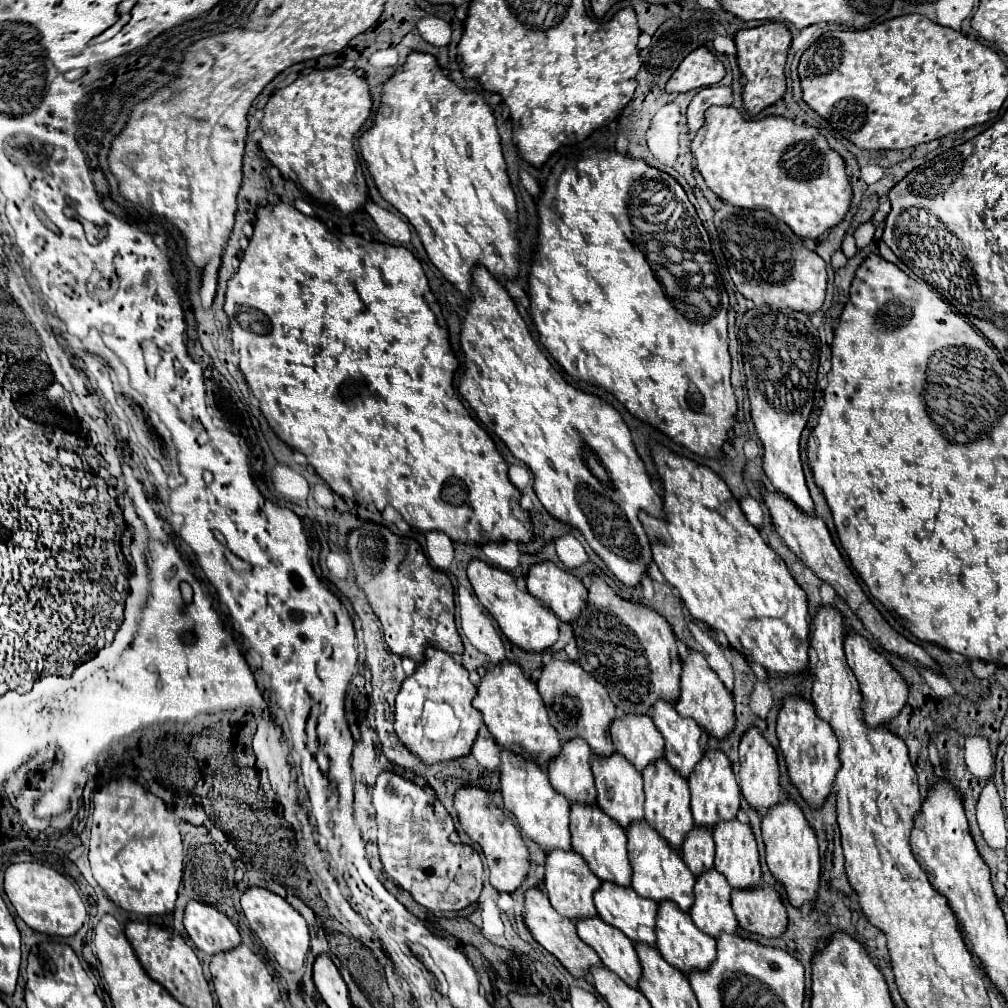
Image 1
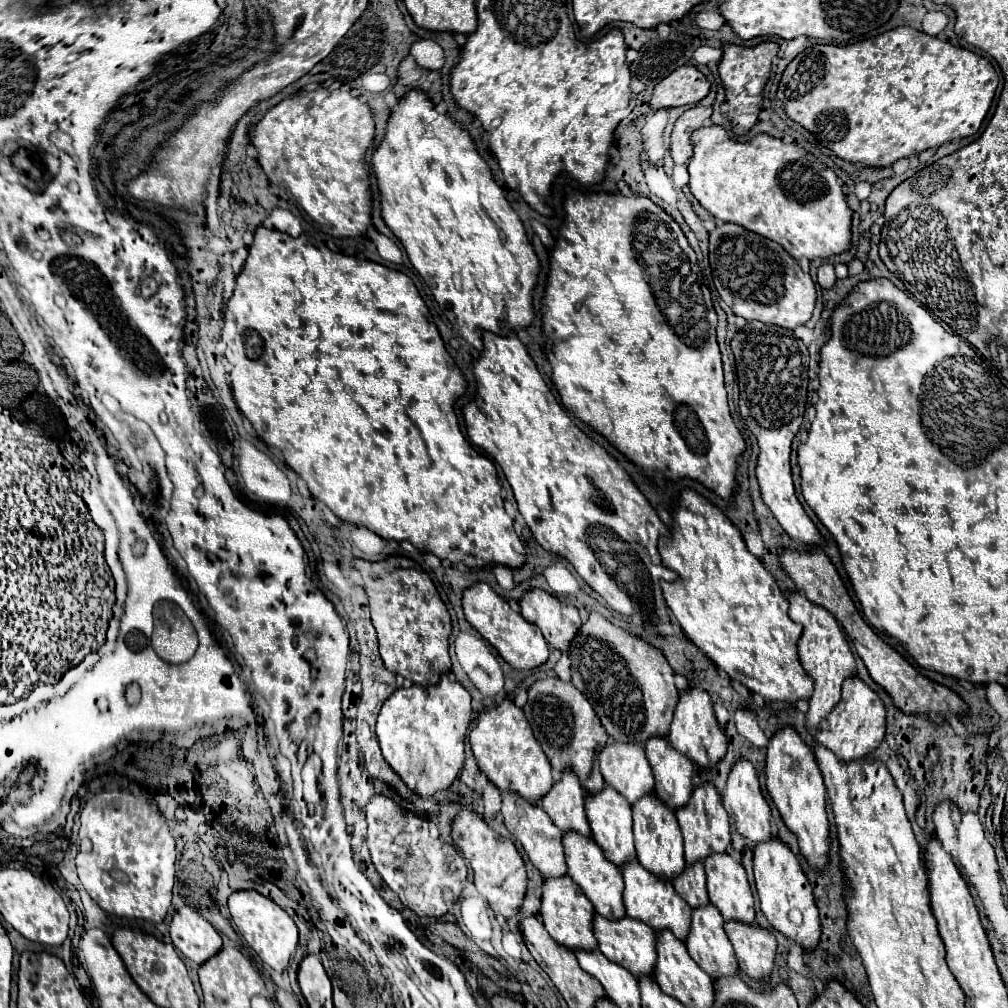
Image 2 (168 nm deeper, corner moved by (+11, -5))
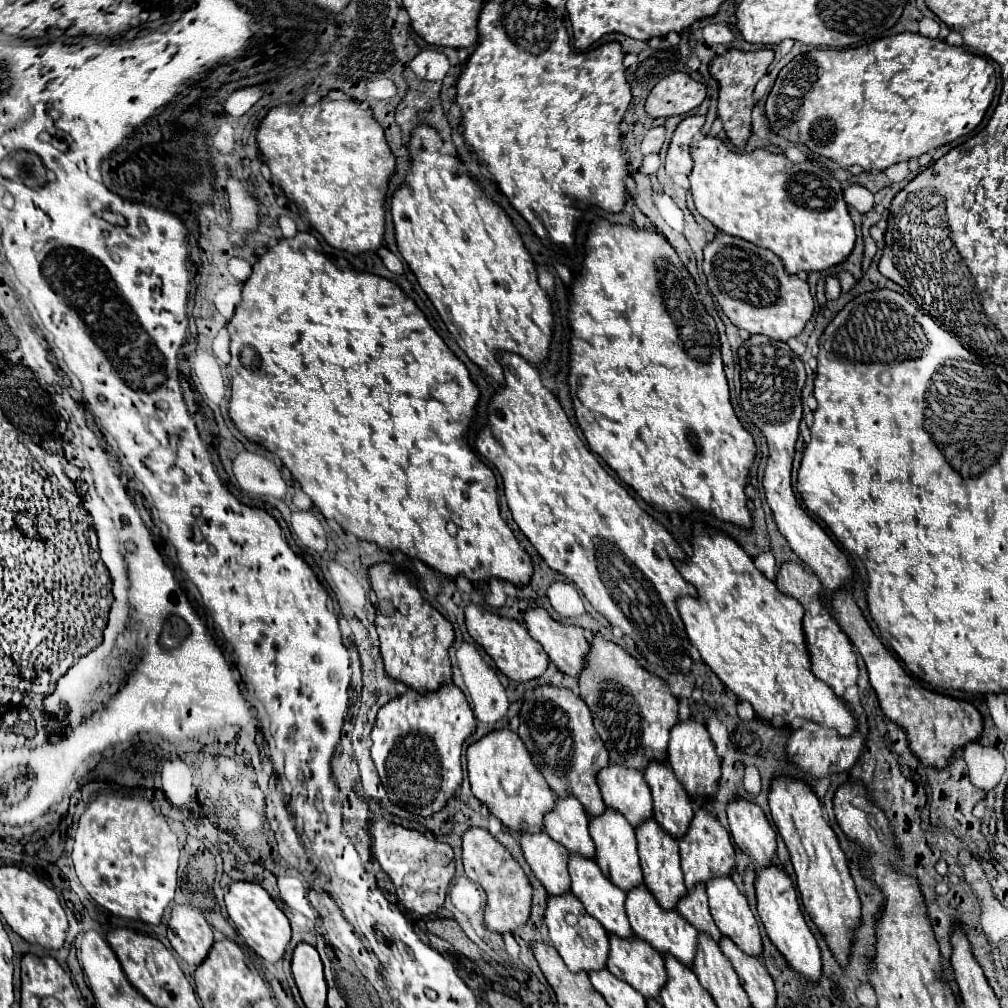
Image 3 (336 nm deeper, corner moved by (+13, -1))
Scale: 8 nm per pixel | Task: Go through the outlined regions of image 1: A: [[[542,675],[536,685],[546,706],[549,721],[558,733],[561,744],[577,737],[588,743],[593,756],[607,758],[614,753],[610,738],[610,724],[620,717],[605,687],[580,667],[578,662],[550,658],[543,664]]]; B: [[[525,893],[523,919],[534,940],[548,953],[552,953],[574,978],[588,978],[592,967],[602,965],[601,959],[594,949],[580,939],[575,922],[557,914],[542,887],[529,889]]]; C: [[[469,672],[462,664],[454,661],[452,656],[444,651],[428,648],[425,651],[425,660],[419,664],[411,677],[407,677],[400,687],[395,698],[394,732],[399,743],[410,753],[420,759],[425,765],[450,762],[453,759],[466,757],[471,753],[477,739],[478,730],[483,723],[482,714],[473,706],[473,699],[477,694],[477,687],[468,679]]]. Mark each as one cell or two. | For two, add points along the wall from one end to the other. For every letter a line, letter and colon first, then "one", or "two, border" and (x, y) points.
A: one
B: one
C: one

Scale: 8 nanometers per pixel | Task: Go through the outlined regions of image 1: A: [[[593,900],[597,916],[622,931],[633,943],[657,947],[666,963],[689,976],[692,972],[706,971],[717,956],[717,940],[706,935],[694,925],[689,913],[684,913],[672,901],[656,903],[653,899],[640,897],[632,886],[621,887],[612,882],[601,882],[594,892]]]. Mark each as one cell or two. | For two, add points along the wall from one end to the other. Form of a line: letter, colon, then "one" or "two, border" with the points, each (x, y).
A: two, border (659, 904), (657, 906), (654, 927), (656, 946)

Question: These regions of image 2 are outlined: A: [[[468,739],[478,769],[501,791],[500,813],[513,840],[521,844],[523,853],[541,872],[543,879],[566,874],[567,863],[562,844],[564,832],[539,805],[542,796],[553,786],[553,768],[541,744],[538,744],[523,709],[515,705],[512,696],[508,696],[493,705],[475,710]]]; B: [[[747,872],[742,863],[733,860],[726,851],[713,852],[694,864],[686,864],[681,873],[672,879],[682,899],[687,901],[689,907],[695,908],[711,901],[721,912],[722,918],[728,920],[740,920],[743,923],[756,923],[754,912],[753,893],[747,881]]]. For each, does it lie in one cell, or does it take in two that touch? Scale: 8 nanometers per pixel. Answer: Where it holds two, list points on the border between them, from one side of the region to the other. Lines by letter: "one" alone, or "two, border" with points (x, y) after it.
A: two, border (501, 791), (515, 791), (532, 803), (538, 803)
B: two, border (703, 861), (705, 885), (710, 900)

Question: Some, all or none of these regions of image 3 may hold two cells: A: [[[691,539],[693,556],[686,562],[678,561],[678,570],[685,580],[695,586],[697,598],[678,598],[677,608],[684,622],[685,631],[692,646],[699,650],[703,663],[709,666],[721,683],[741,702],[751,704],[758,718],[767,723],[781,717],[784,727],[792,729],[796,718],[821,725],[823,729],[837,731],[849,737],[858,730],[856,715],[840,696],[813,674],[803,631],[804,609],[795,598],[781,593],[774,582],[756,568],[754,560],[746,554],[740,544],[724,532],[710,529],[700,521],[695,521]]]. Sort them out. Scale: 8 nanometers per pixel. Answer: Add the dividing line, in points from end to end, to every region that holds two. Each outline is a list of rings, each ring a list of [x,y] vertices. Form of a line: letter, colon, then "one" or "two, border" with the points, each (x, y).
A: one

